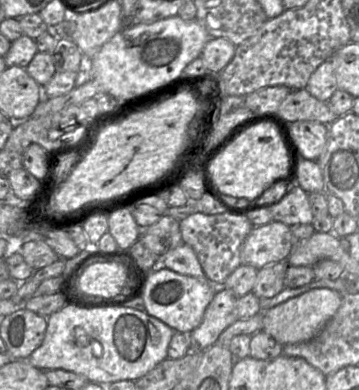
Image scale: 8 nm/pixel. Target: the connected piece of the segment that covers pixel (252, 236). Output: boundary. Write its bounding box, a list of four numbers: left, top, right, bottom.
[241,220,291,270]

